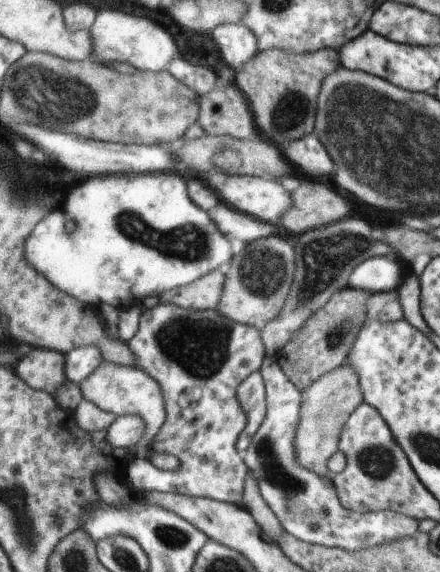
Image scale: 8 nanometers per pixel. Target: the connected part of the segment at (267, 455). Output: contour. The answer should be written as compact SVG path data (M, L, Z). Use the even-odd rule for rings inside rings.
M266 356L266 361L260 372L265 380L268 410L262 426L259 427L249 449L246 449L244 453L245 463L257 479L260 495L285 531L304 542L327 547L340 547L347 551L362 550L363 547L381 547L381 545L386 545L387 542L398 541L399 538L413 535L418 529L419 521L389 510L364 514L351 511L340 503L338 490L333 479L323 478L318 475L318 472L311 472L298 463L298 423L302 422L303 415L302 393L287 377L275 358Z

